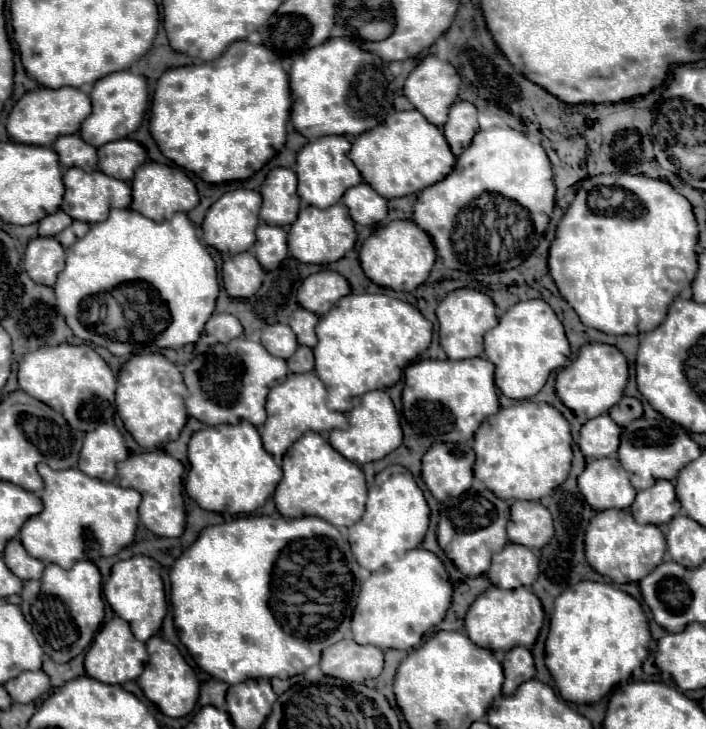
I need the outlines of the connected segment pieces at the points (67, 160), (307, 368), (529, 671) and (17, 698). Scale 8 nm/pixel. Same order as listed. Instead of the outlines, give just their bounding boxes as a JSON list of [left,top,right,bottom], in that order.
[[52,134,98,170],[286,346,314,372],[502,648,534,696],[4,670,50,704]]

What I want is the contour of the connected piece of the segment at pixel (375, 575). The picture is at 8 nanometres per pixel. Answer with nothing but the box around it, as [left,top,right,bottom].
[350,547,452,650]

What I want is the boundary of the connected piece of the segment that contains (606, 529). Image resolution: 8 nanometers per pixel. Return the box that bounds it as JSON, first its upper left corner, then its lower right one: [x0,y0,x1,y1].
[586,510,666,584]

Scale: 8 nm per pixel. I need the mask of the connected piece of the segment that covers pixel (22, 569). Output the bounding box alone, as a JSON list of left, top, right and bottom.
[2,540,44,580]

